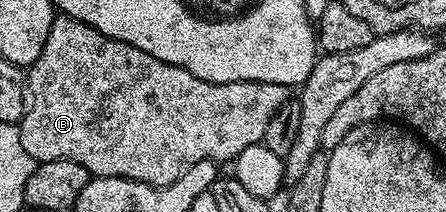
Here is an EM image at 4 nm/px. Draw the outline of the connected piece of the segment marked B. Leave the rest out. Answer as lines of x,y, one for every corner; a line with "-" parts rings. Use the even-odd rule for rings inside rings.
68,16
54,17
51,24
51,32
47,32
47,44
43,44
43,52
39,52
39,60
35,60
33,66
27,70
27,105
25,115
22,116
19,129
23,140
23,149
27,151
27,156
33,158
34,163
40,164
51,160
75,160
75,164
83,164
87,172
94,178
99,176
119,176
120,178
130,178
146,182
152,186
166,186
183,172
191,168
191,164
199,164
199,160
211,160
218,164
232,163
237,157
238,150
241,149
245,138
245,122
258,122
264,124
275,116
275,112
284,104
290,101
291,94
283,84
267,84
266,82
208,82
199,80
199,76
191,76
178,66
167,64
163,60
155,60
143,48
135,48
123,40
115,40
103,36
94,26
83,24
79,20

